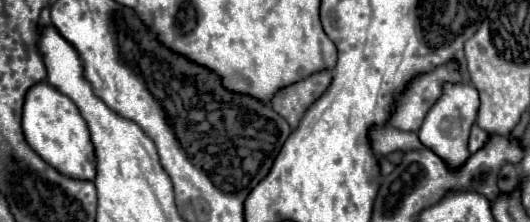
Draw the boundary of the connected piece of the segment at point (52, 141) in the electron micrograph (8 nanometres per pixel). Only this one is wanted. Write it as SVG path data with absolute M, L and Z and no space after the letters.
M37 82L29 88L23 104L23 132L29 146L61 174L81 180L95 178L95 154L87 122L79 114L73 100L61 94L49 82Z

